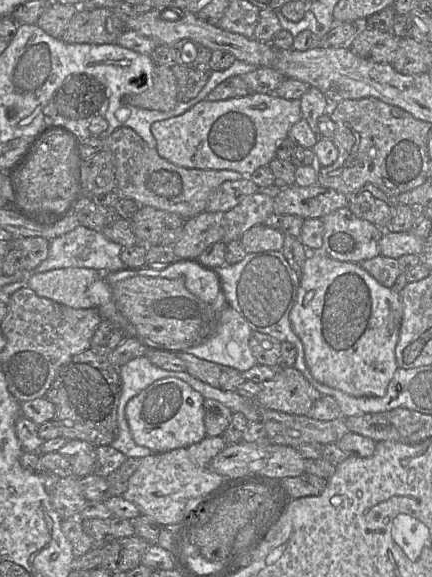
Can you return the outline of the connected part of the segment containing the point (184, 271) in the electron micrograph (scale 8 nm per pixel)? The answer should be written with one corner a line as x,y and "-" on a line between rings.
175,260
159,270
159,276
149,276
181,280
192,294
206,303
212,303
221,291
218,274
197,260

